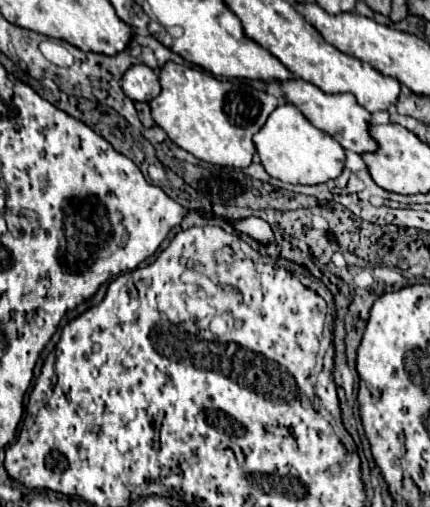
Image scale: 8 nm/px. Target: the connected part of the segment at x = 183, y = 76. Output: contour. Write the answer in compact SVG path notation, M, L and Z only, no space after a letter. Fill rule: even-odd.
M168 63L160 69L160 95L150 101L152 119L166 135L196 159L222 167L248 167L256 151L252 135L266 123L268 115L278 107L278 99L268 95L262 85L248 79L220 81L214 75Z

